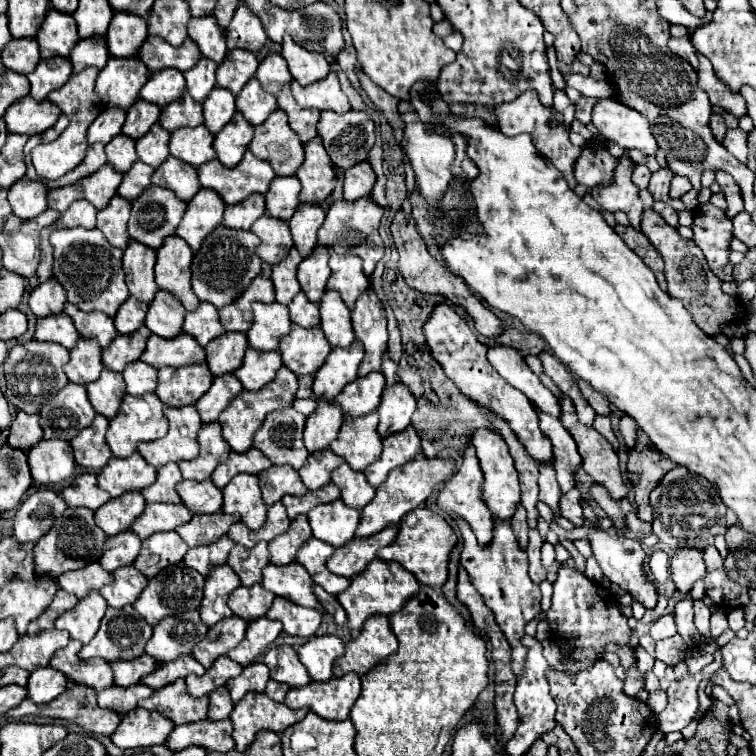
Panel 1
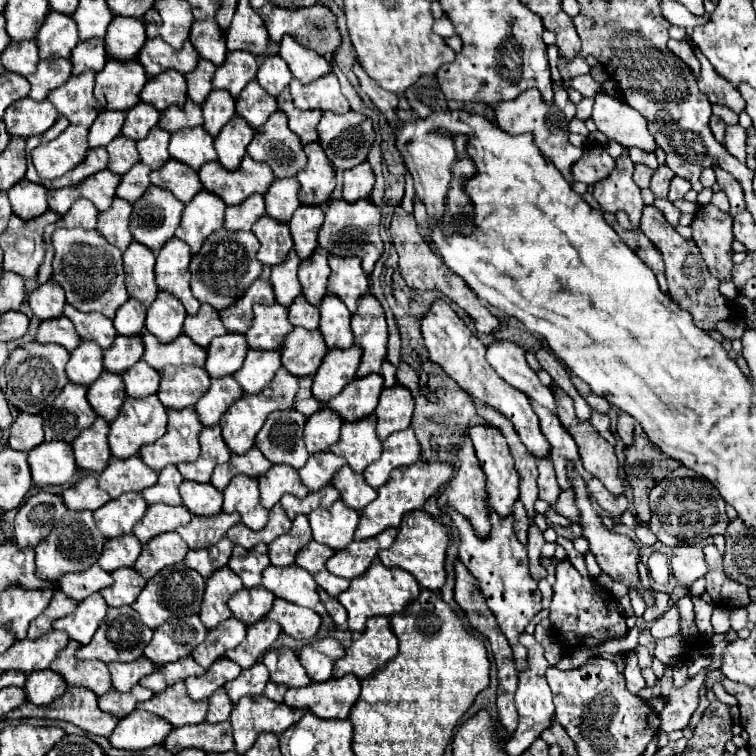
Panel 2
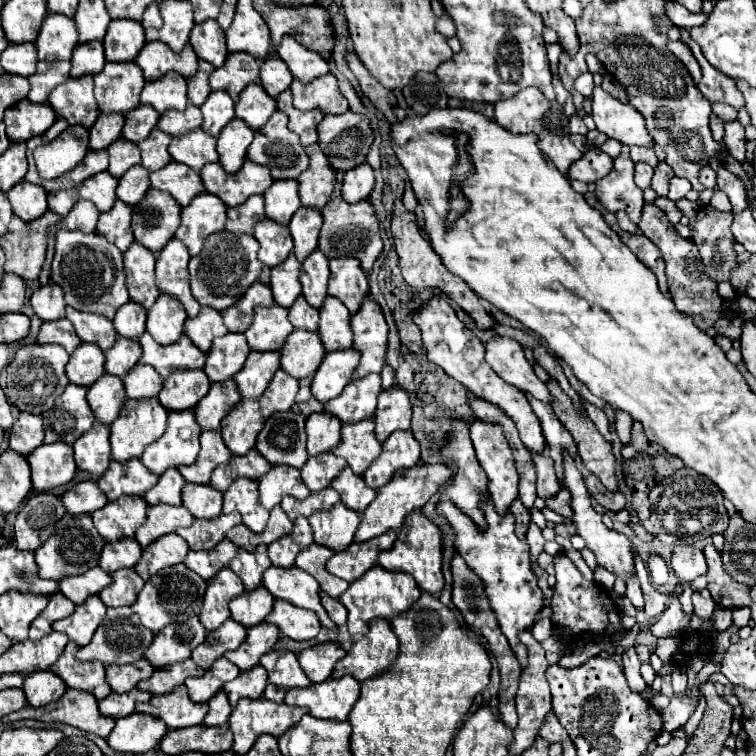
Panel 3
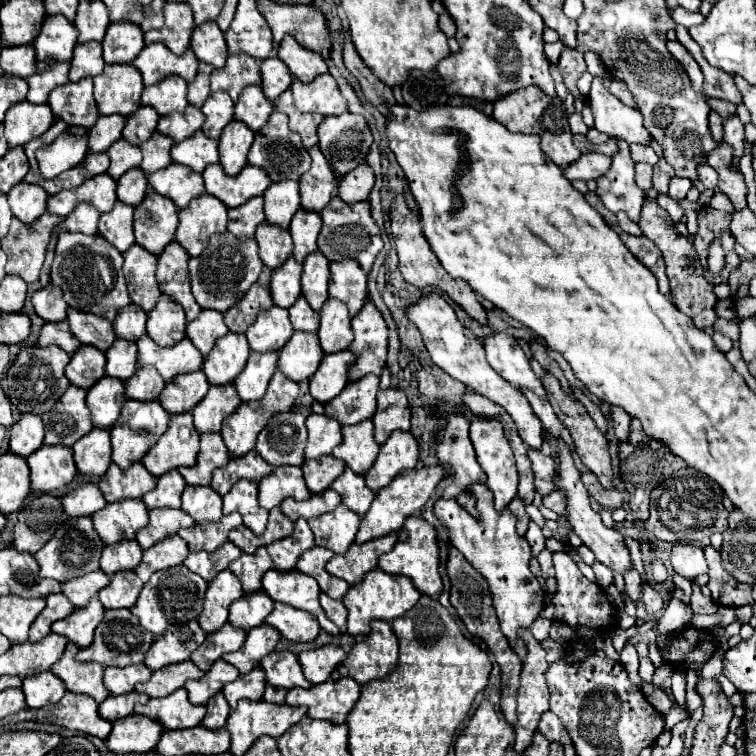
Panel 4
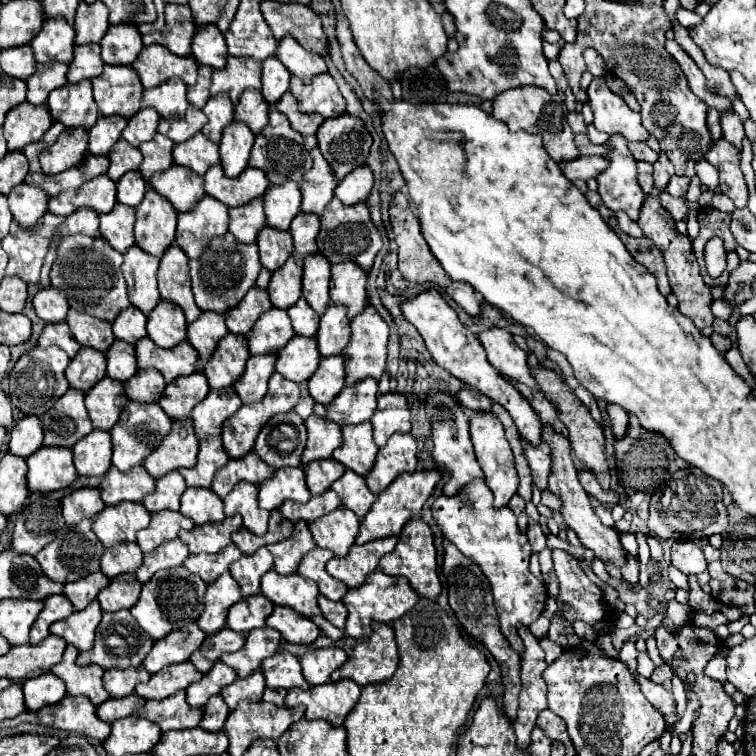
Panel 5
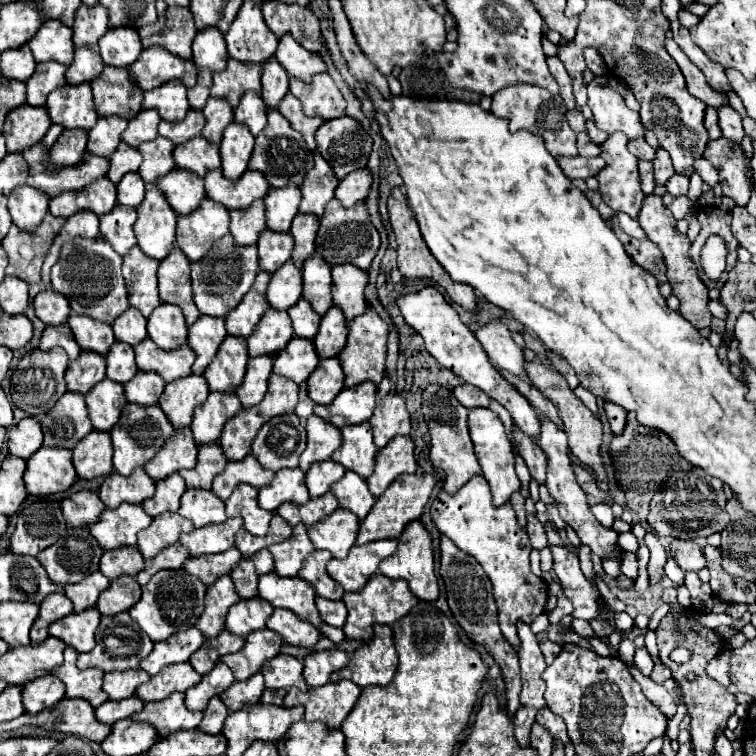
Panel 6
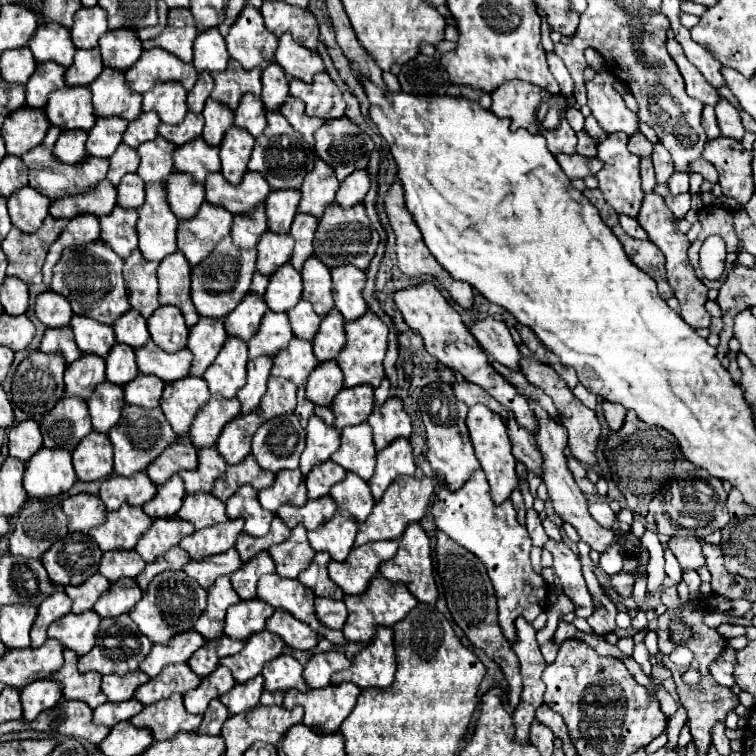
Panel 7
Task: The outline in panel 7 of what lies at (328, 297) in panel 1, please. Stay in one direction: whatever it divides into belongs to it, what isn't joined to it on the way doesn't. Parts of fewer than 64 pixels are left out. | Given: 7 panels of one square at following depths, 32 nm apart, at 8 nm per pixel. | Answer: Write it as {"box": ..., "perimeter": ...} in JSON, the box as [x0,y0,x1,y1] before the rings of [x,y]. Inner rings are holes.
{"box":[314,308,346,362],"perimeter":[[[332,308],[324,320],[320,322],[320,330],[314,336],[314,352],[320,362],[324,360],[334,360],[340,350],[346,344],[346,332],[344,332],[344,318],[336,308]]]}

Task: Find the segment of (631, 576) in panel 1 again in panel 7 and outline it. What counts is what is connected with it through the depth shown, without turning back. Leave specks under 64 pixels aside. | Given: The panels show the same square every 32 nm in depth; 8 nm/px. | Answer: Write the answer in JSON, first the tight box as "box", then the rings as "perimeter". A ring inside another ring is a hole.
{"box":[530,404,616,554],"perimeter":[[[530,404],[532,410],[536,412],[536,418],[538,418],[538,432],[536,432],[536,446],[540,448],[542,456],[544,456],[544,484],[548,486],[548,496],[550,496],[550,502],[554,506],[554,510],[558,512],[558,516],[572,524],[580,536],[582,542],[586,542],[592,550],[596,550],[598,554],[606,552],[608,546],[612,542],[616,542],[616,532],[614,530],[606,530],[602,528],[588,512],[588,500],[586,496],[582,494],[582,490],[578,488],[578,484],[574,482],[574,476],[568,468],[568,458],[566,458],[566,432],[564,432],[564,426],[562,424],[556,424],[546,412],[540,412],[540,408],[536,408],[536,404]]]}

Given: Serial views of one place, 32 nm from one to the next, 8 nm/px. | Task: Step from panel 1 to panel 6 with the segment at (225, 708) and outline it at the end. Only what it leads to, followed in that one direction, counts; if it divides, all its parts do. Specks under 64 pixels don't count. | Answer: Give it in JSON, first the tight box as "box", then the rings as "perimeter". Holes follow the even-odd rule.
{"box":[200,696,228,734],"perimeter":[[[214,696],[208,702],[208,708],[204,710],[204,718],[200,722],[200,730],[208,732],[208,734],[220,734],[226,716],[228,716],[228,708],[224,706],[224,702],[218,696]]]}

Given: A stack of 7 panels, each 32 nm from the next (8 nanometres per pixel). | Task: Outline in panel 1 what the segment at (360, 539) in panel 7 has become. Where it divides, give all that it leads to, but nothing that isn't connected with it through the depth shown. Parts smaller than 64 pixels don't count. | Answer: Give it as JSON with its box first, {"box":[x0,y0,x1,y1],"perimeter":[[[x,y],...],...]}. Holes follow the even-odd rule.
{"box":[356,456,454,538],"perimeter":[[[418,456],[416,460],[410,460],[408,464],[404,464],[400,468],[394,468],[388,474],[388,478],[384,480],[384,484],[380,484],[376,488],[374,500],[364,506],[360,524],[356,528],[356,538],[372,536],[372,534],[380,532],[382,528],[386,528],[388,524],[398,524],[402,520],[402,516],[406,516],[410,510],[424,506],[424,502],[432,494],[434,486],[440,484],[442,480],[448,480],[452,476],[452,472],[454,472],[454,462],[452,460],[426,458],[426,456]]]}

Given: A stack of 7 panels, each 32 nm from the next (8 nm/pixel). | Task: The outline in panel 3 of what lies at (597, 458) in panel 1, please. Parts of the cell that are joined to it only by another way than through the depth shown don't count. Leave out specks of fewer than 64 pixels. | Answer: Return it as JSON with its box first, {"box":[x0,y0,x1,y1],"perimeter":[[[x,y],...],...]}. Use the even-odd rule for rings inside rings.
{"box":[546,380,620,492],"perimeter":[[[550,380],[546,386],[548,386],[548,390],[552,392],[552,408],[554,408],[554,414],[556,414],[558,420],[566,426],[566,430],[572,434],[584,466],[586,466],[594,476],[598,476],[600,482],[602,482],[610,492],[618,492],[620,488],[618,488],[618,478],[616,478],[616,458],[614,458],[614,454],[612,454],[610,442],[606,442],[606,440],[600,436],[600,432],[596,430],[596,426],[592,424],[592,420],[590,420],[588,416],[580,416],[580,414],[576,412],[570,396],[564,394],[564,392],[560,390],[560,386],[556,386],[556,380]]]}

